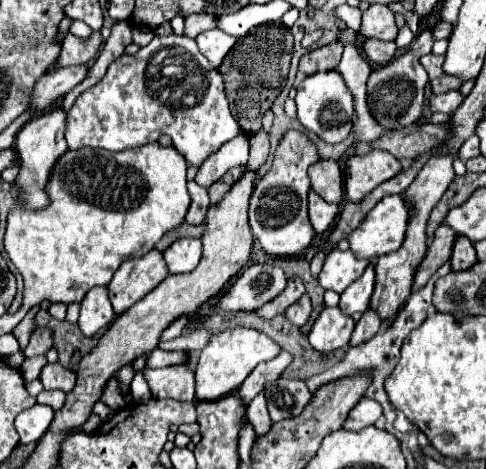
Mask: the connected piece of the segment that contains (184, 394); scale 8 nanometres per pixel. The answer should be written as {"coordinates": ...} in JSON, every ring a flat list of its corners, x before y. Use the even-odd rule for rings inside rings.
{"coordinates":[[167,366,157,370,143,370,153,398,173,398,181,402,195,402,193,370,187,366]]}

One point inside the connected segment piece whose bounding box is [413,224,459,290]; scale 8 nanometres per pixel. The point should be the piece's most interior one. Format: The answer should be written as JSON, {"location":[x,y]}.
{"location":[439,251]}

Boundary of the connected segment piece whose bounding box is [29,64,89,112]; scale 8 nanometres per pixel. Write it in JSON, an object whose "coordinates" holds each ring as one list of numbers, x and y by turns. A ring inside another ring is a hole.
{"coordinates":[[77,64,77,66,67,66,67,68,59,68,55,72,47,72,33,90,31,96,31,106,35,112,45,110,47,106,51,106,55,100,63,98,67,92,71,92,79,82,83,82,87,78,87,66,85,64]]}

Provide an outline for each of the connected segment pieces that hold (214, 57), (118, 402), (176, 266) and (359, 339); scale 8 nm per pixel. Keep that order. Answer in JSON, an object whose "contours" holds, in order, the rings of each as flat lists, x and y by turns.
{"contours":[[[217,28,203,32,201,36,197,36,197,44,199,50,203,52,203,56,211,62,213,68,219,68,223,58,227,56,227,52,233,48,233,44,237,42,235,36,229,36]],[[115,378,109,380,109,386,105,386,105,392,101,396,101,402,105,402,113,410,121,410,125,406,125,400,121,394,117,394,117,382]],[[181,238,173,242,165,252,163,260,169,274,183,274,193,270,201,260,201,240,199,238]],[[365,312,361,316,361,320,357,322,353,334,351,334,351,340,349,340,349,346,359,346,367,340,371,340,381,328,381,320,377,320,377,316,373,316,373,312]]]}

